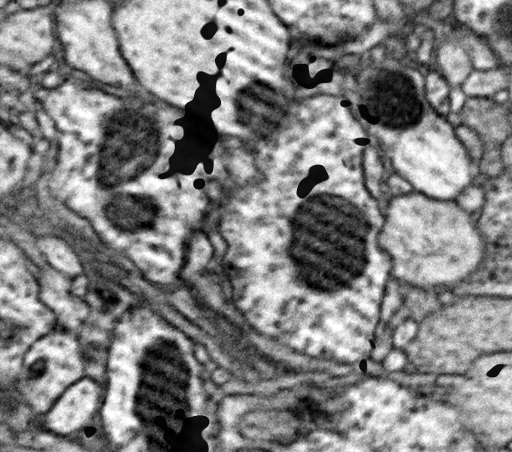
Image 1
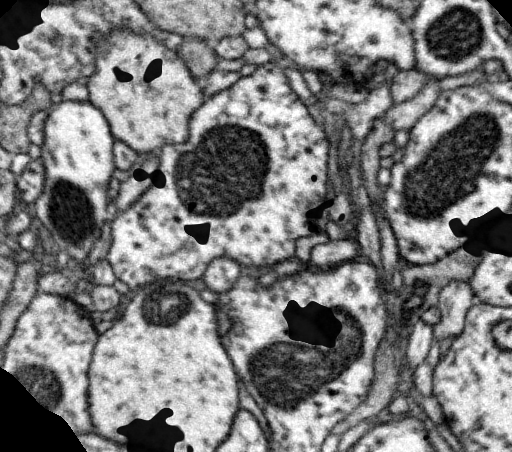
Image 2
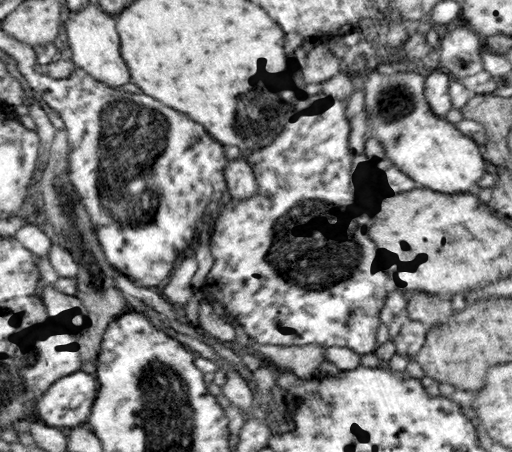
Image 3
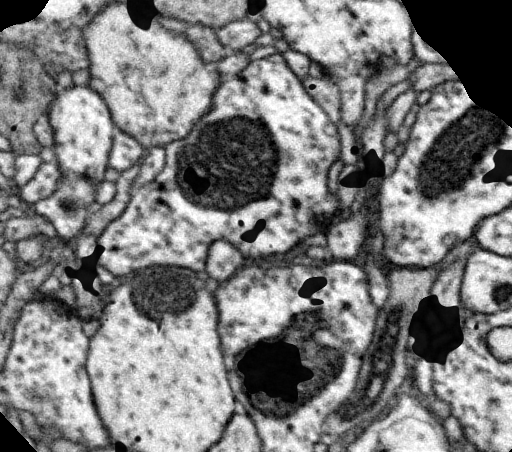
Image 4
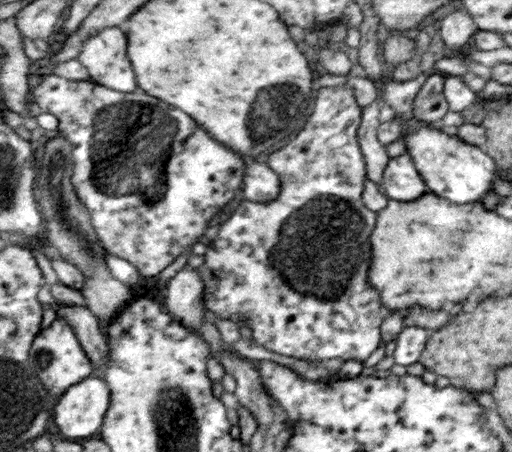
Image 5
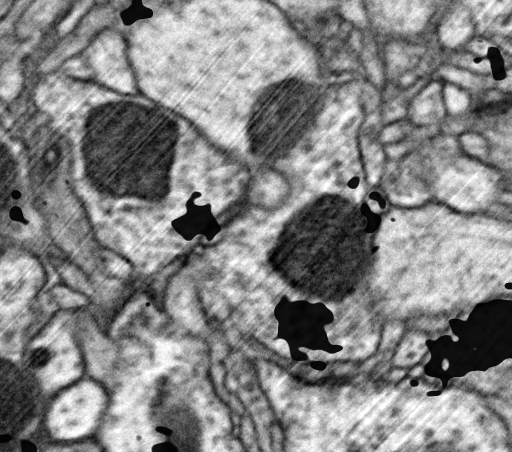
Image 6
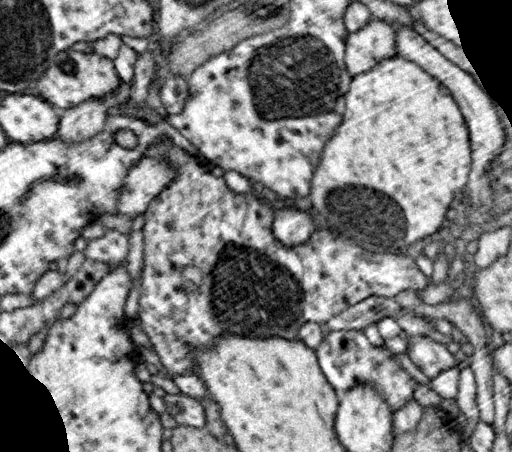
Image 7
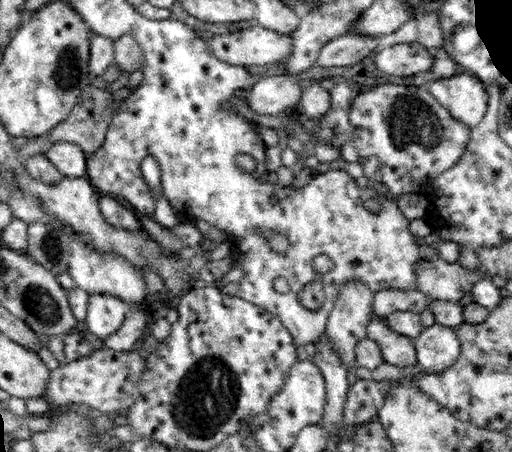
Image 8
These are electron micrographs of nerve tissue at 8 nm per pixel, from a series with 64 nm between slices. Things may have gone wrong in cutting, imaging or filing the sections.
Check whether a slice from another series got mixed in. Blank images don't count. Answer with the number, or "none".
8

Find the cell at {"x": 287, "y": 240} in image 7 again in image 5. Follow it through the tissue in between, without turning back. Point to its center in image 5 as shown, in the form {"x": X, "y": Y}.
{"x": 261, "y": 185}

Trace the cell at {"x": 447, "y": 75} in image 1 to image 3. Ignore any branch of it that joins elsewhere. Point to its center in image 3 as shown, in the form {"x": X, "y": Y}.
{"x": 460, "y": 54}

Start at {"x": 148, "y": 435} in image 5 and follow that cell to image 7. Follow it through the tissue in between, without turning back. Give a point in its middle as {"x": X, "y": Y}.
{"x": 17, "y": 210}

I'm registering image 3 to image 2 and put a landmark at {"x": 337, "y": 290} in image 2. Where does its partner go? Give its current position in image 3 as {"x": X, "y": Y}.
{"x": 158, "y": 244}

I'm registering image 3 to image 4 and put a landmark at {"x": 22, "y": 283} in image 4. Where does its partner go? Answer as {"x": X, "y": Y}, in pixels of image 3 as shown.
{"x": 377, "y": 17}

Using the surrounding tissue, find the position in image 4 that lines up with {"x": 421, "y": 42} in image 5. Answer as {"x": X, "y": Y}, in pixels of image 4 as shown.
{"x": 9, "y": 230}

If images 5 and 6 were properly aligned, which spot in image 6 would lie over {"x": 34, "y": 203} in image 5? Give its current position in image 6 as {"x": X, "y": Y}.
{"x": 30, "y": 201}

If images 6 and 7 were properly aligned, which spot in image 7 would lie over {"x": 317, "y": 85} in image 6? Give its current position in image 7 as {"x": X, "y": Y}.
{"x": 405, "y": 237}

